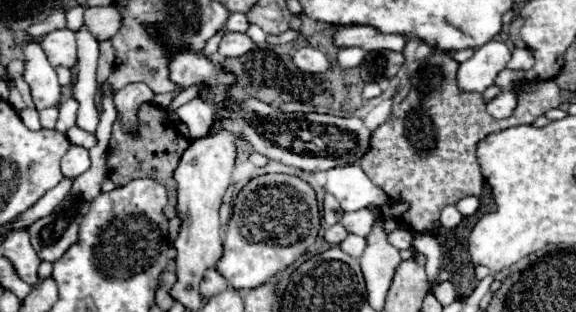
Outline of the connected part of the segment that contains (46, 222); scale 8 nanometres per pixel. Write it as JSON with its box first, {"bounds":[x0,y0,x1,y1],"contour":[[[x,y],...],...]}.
{"bounds":[30,83,116,261],"contour":[[[108,83],[102,85],[102,117],[100,117],[100,125],[98,125],[98,131],[96,131],[96,139],[98,143],[90,149],[90,159],[92,159],[92,167],[82,173],[80,177],[76,177],[72,181],[72,189],[70,193],[66,195],[66,199],[46,217],[34,221],[30,225],[30,243],[34,247],[34,251],[38,253],[40,259],[44,261],[58,261],[68,249],[70,245],[74,245],[78,241],[78,227],[80,227],[80,221],[84,217],[84,213],[88,213],[90,209],[90,203],[102,193],[102,183],[104,179],[108,177],[108,167],[106,167],[106,149],[108,149],[108,141],[110,141],[110,133],[112,133],[112,123],[116,119],[116,107],[114,107],[114,101],[112,101],[114,93],[112,93],[112,87]]]}

